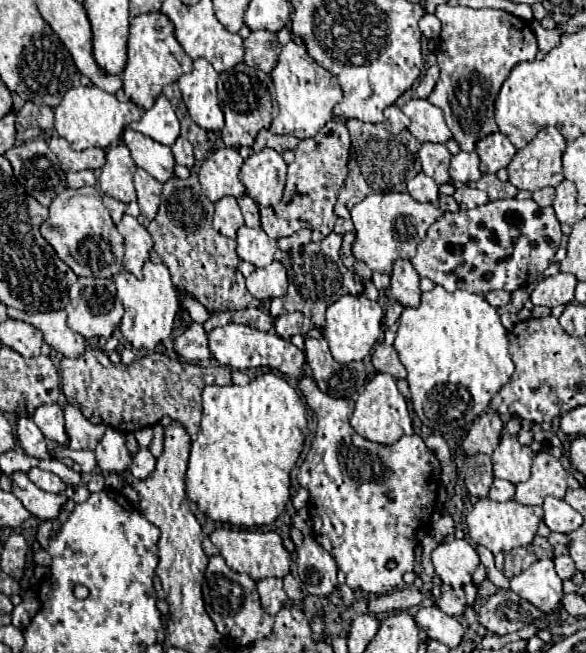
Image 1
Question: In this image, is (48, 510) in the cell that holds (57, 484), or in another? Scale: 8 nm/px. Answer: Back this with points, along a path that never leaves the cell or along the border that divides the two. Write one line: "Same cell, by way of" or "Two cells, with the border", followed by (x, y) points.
Two cells, with the border (27, 473), (29, 479), (37, 487), (39, 487), (39, 489), (42, 489), (43, 491), (48, 491), (49, 493), (65, 492)

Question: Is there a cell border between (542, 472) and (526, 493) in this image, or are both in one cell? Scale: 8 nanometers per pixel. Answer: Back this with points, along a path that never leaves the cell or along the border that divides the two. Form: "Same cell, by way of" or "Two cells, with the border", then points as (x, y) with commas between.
Same cell, by way of (532, 484)

